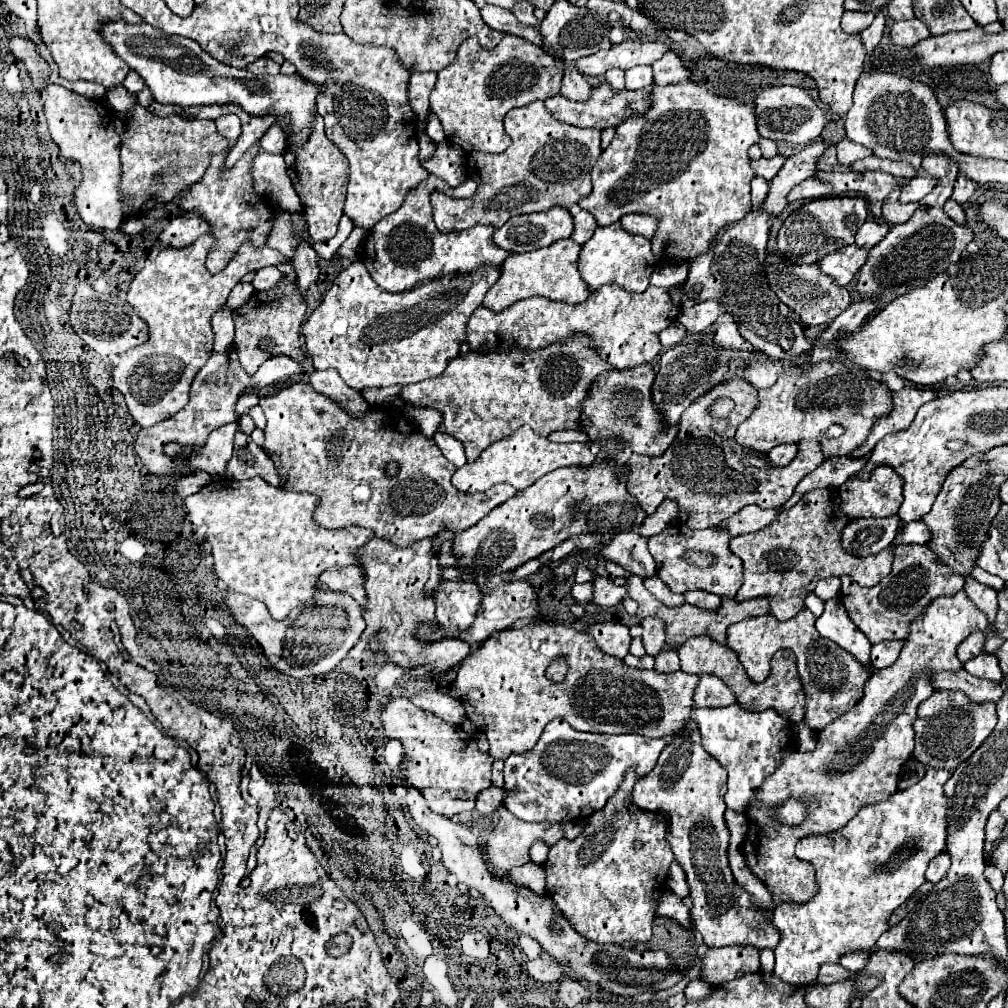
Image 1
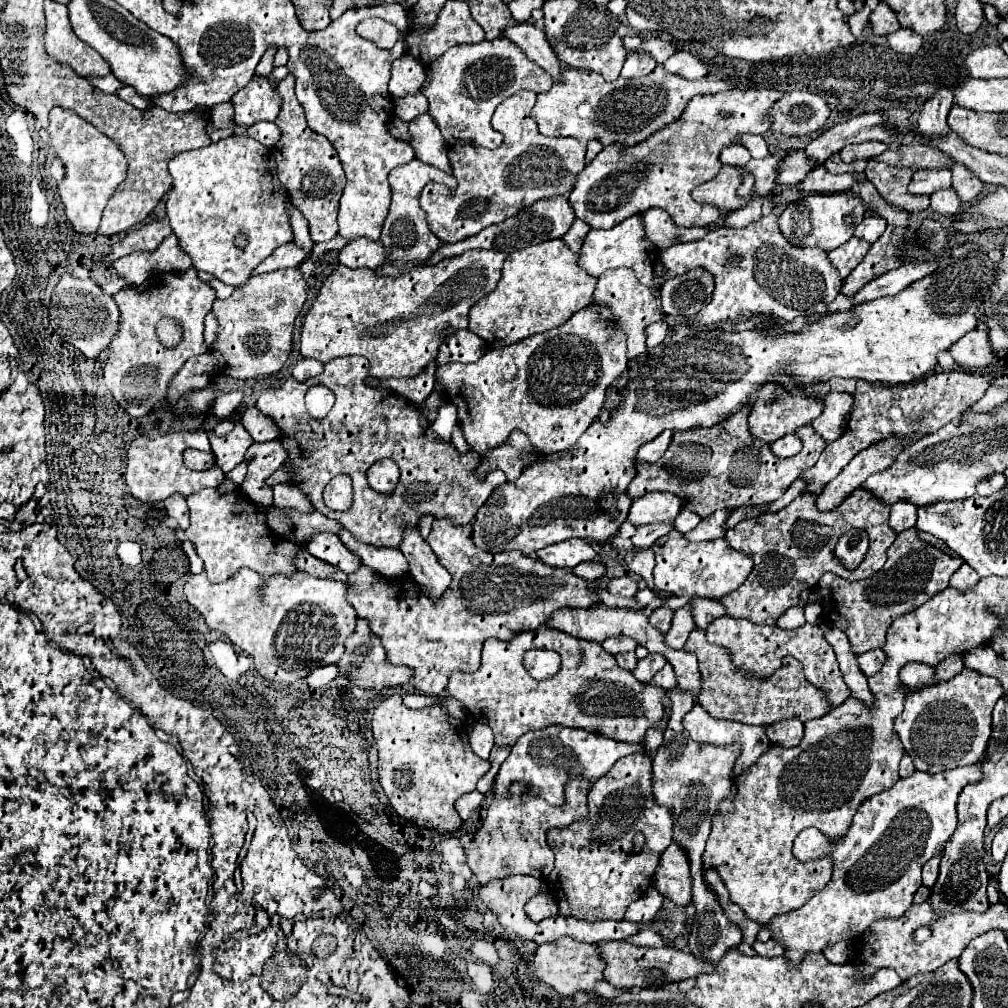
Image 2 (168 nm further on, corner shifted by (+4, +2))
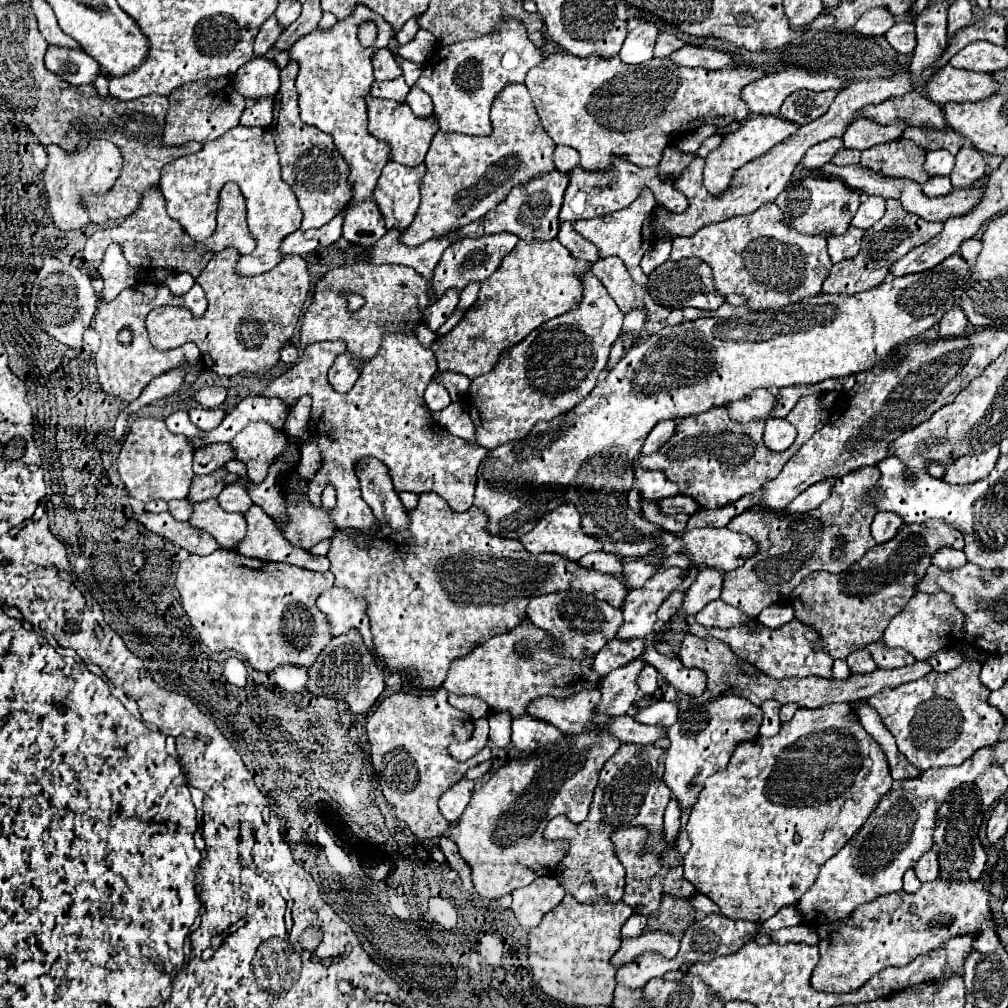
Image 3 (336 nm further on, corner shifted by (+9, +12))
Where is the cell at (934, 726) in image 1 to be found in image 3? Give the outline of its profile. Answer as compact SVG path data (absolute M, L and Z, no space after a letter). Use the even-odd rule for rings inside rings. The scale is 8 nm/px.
M971 661L953 671L931 671L919 681L911 681L867 699L881 715L885 727L895 735L899 751L917 769L959 765L977 749L993 745L1005 725L999 709L987 703L989 689L979 683L981 663Z

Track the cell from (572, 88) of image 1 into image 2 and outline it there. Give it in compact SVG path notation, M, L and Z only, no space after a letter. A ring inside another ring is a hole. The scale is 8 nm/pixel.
M518 23L514 27L508 27L504 31L504 37L514 41L534 63L538 63L542 69L546 69L554 81L560 79L560 61L554 55L550 43L546 41L546 35L540 27L528 25L528 23Z

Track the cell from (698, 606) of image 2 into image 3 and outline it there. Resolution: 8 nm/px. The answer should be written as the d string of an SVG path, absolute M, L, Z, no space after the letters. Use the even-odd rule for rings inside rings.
M711 601L707 603L697 615L695 621L705 627L735 627L739 623L753 623L753 619L745 617L735 607L723 603L723 601Z

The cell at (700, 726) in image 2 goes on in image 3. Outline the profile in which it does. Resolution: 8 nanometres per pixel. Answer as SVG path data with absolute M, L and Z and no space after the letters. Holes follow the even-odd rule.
M655 701L653 705L645 707L643 711L637 711L633 717L639 721L639 723L645 723L645 725L661 725L661 727L669 727L673 723L677 723L677 715L681 713L679 709L679 703L673 701Z

